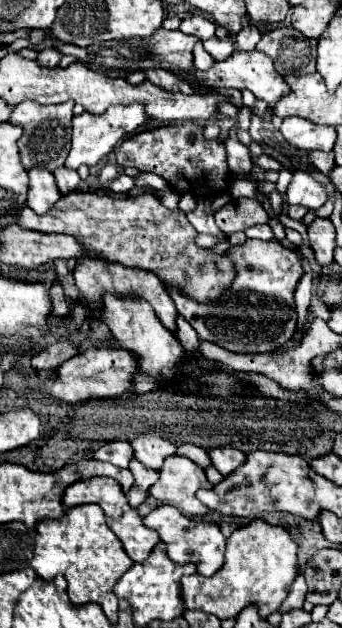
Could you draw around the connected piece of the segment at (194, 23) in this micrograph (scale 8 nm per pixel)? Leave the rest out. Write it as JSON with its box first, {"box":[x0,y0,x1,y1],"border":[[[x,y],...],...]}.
{"box":[179,16,215,40],"border":[[[187,16],[181,22],[179,30],[185,34],[191,34],[191,36],[197,36],[199,40],[209,40],[215,36],[215,22],[203,18],[203,16]]]}

